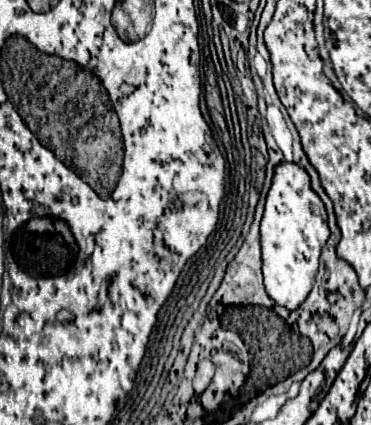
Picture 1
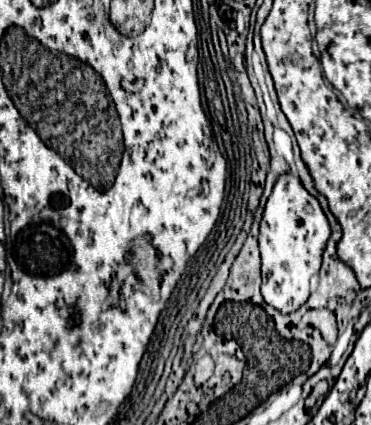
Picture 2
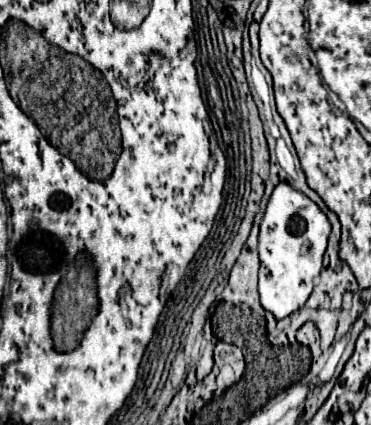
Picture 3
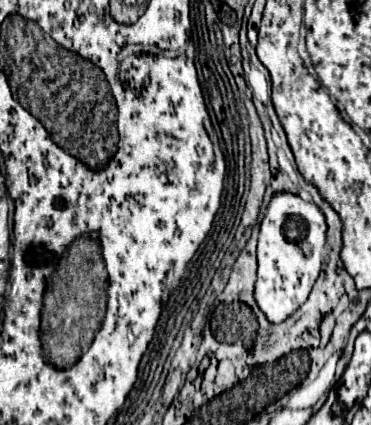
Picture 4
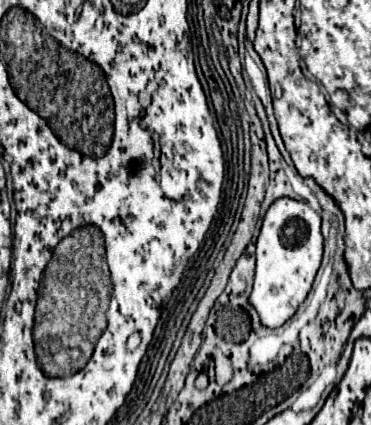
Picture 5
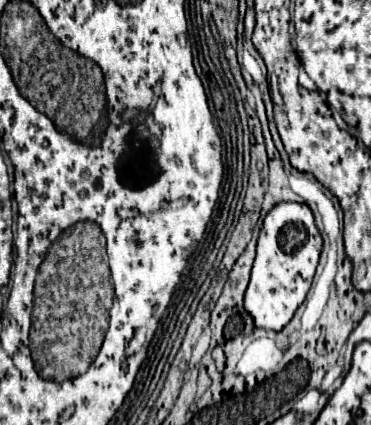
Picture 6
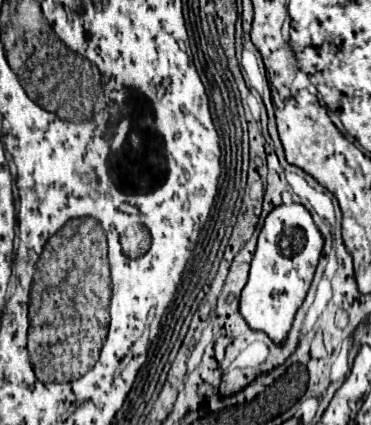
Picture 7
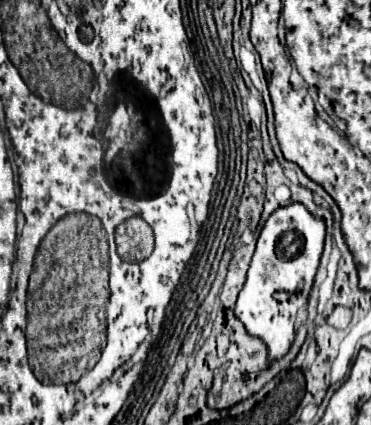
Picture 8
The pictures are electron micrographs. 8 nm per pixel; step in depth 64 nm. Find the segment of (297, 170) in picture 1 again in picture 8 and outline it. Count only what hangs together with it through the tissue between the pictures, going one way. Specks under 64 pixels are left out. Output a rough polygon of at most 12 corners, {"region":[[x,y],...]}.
{"region":[[294,202],[258,236],[234,314],[270,364],[294,342],[324,220]]}

